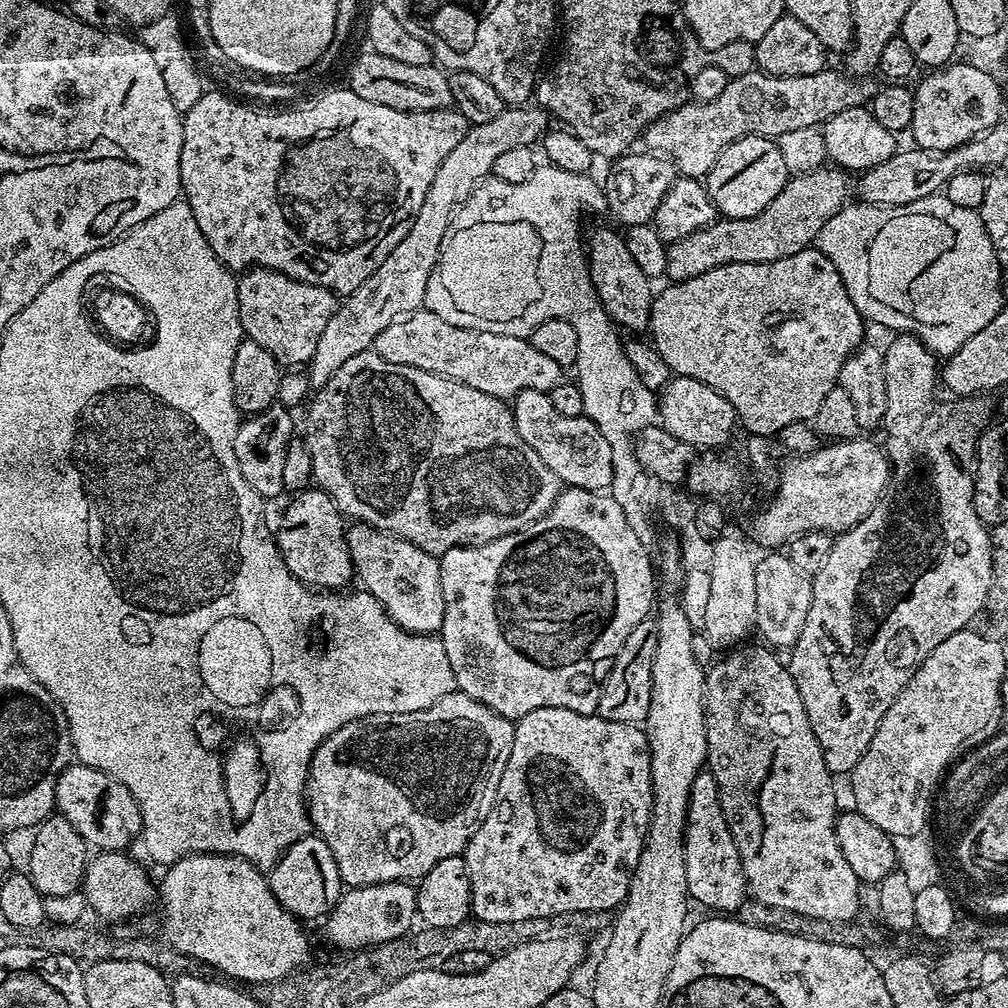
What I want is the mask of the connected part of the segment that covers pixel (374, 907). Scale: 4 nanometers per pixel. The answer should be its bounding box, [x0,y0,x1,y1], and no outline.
[323,880,417,950]

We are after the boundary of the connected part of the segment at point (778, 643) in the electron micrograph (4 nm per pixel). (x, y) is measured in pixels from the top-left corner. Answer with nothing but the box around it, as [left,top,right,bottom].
[755,550,812,649]

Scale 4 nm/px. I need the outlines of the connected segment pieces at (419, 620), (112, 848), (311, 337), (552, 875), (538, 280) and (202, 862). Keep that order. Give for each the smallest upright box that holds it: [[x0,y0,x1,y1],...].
[[347,523,444,634],[55,762,144,852],[237,268,338,364],[462,706,652,922],[424,164,658,454],[158,852,309,986]]

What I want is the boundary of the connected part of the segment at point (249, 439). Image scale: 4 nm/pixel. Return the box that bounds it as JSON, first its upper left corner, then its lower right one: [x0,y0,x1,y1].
[234,402,294,498]

